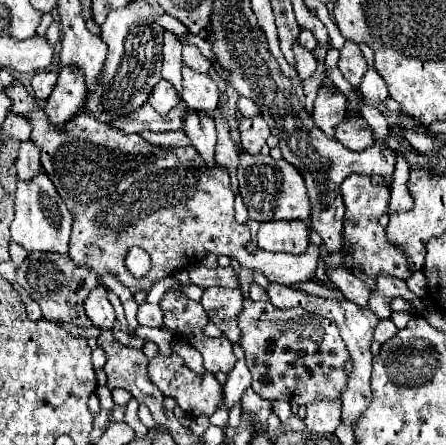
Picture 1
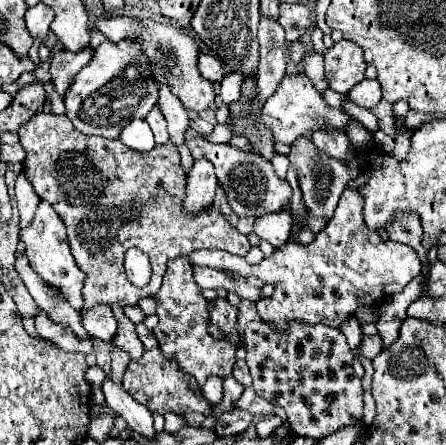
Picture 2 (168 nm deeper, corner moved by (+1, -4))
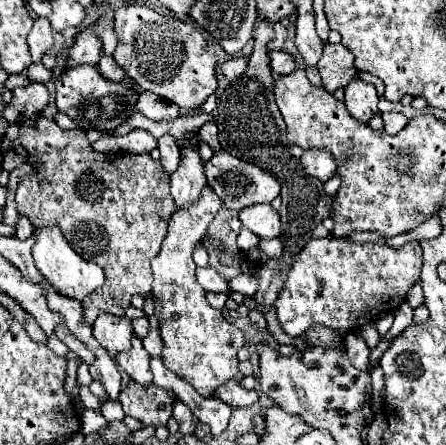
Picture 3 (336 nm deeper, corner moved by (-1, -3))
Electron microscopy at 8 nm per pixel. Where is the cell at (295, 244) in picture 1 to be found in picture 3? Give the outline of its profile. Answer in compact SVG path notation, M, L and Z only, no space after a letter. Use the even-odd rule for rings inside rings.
M271 204L249 206L239 212L239 220L245 228L255 232L259 238L277 238L279 236L279 214Z

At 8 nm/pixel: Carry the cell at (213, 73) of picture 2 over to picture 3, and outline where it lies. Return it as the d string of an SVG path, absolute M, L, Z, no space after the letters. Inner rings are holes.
M231 58L227 62L221 64L221 72L227 80L235 80L237 76L241 76L247 68L247 60L245 58Z

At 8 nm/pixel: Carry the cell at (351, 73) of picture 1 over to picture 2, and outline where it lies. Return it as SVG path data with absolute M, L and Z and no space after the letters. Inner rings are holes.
M341 39L325 53L325 79L329 89L337 93L349 93L353 85L365 79L365 59L357 43Z

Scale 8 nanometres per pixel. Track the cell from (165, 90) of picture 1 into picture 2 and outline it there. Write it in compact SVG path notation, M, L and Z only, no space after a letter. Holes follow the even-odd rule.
M155 105L153 111L147 115L147 123L149 123L149 127L151 127L153 135L155 135L155 143L157 143L157 145L165 145L165 143L169 141L169 133L167 133L165 119L163 119L163 115L161 115L161 111L159 111L157 105Z

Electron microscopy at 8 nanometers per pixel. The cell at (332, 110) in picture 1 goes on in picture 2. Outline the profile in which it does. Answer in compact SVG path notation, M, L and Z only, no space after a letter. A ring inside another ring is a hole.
M309 51L303 59L303 73L311 79L311 83L315 85L315 89L319 93L323 93L329 85L325 81L325 73L323 73L323 55L317 51Z

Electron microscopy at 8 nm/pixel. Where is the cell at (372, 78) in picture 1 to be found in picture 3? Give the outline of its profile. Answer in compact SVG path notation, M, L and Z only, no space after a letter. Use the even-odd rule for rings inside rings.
M353 78L345 88L345 106L351 112L351 116L361 122L369 122L379 112L377 102L379 102L379 96L373 84Z

